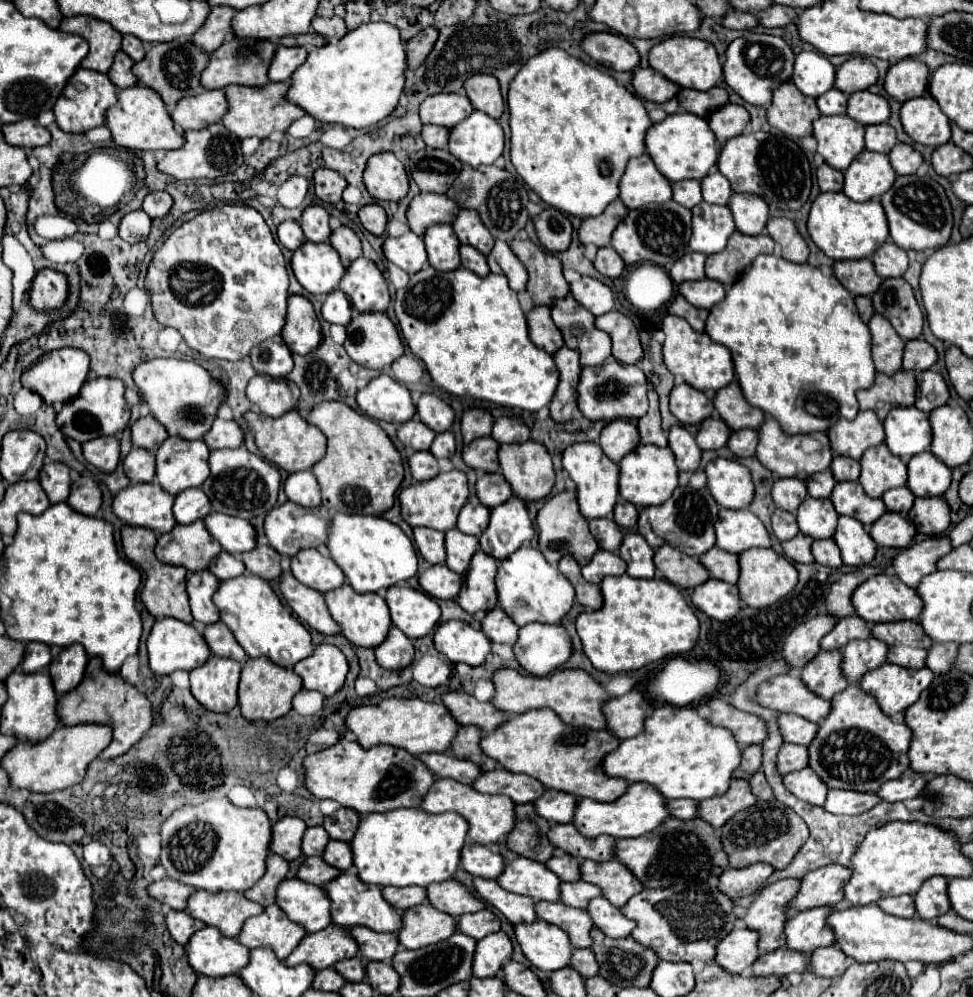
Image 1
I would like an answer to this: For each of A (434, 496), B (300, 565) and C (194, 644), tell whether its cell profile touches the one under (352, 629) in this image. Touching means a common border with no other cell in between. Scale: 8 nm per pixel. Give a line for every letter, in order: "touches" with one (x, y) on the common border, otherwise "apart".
A: apart
B: touches (335, 588)
C: apart

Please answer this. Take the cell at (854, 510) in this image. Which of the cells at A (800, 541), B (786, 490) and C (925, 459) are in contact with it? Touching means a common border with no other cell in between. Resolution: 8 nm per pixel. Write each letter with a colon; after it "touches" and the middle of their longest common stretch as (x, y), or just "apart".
A: apart
B: apart
C: apart

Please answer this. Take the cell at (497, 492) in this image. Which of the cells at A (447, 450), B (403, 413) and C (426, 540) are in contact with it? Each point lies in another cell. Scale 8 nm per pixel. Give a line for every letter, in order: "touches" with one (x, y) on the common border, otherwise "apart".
A: apart
B: apart
C: apart

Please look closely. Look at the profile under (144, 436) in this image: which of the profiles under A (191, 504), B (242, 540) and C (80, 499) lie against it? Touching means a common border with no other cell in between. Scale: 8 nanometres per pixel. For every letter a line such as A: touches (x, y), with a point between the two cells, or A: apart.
A: apart
B: apart
C: apart

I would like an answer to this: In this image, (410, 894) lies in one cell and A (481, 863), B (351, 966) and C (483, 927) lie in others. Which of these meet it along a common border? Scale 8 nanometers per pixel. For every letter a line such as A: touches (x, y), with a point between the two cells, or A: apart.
A: apart
B: apart
C: apart

